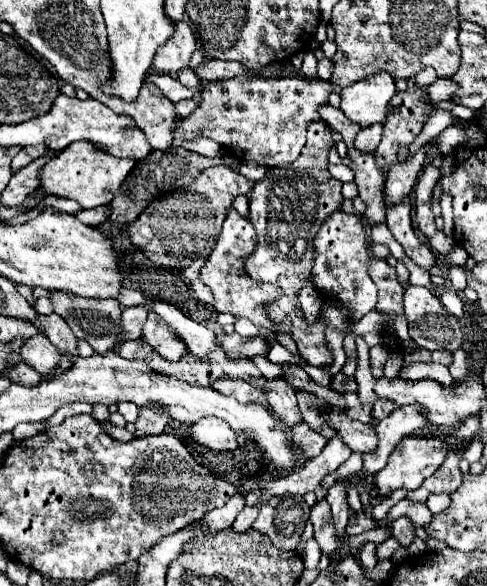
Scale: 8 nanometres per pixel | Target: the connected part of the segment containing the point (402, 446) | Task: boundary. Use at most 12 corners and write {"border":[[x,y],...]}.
{"border":[[405,437],[375,475],[377,497],[417,489],[449,451],[441,439]]}

